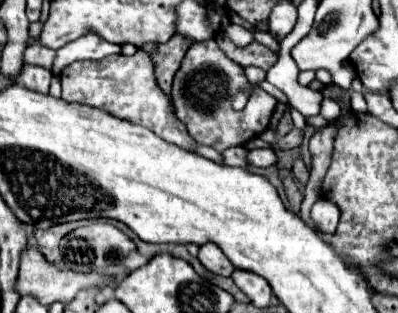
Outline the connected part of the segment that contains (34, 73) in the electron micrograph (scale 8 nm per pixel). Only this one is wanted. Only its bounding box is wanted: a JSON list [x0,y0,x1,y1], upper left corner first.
[18,64,52,94]

